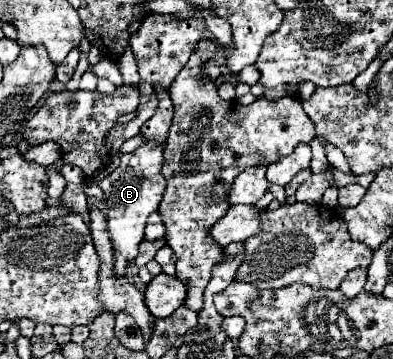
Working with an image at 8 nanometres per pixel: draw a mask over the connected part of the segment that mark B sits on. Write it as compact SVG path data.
M145 143L137 151L121 155L119 167L113 173L109 173L105 179L99 181L105 193L105 205L107 205L107 231L109 231L111 245L113 245L115 279L125 277L129 263L137 257L137 247L143 241L143 229L145 229L147 217L161 203L163 187L165 187L161 165L163 165L163 145Z

